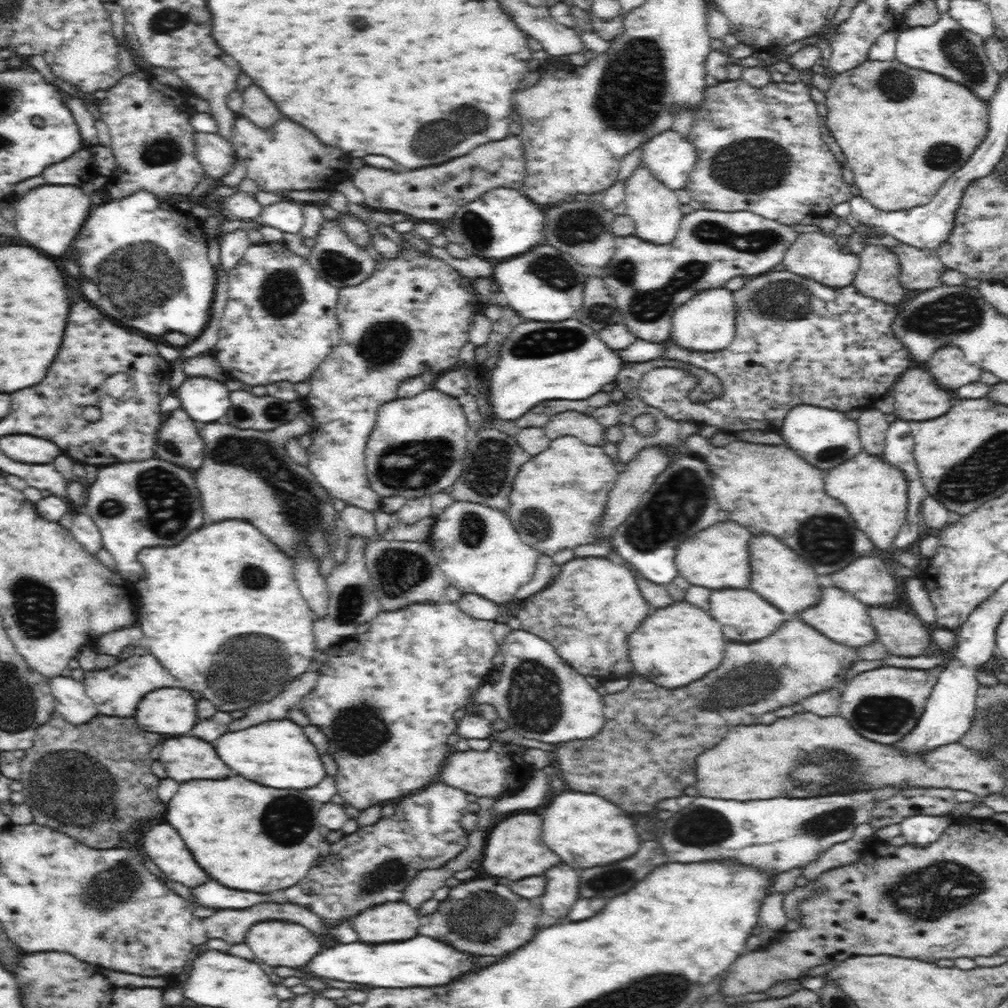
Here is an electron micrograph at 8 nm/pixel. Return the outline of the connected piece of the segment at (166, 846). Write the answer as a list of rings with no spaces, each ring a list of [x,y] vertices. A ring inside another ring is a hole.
[[[159,823],[142,834],[144,834],[142,846],[146,854],[162,870],[166,878],[188,888],[209,881],[208,878],[204,878],[204,874],[200,874],[196,862],[192,862],[192,856],[180,842],[181,838],[172,825]]]

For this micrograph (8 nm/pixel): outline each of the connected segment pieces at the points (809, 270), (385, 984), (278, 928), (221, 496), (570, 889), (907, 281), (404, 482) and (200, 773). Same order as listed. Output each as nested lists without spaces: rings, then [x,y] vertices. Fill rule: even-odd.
[[[823,231],[797,233],[796,240],[788,248],[788,252],[783,254],[781,263],[784,265],[784,270],[818,281],[823,286],[845,288],[852,285],[853,279],[860,270],[861,258],[851,250],[850,252],[842,250],[840,244],[836,243],[836,236],[832,232]]]
[[[416,936],[408,942],[392,942],[388,946],[364,946],[360,942],[348,946],[336,946],[330,950],[322,950],[308,970],[318,976],[336,978],[342,982],[356,982],[361,986],[376,986],[376,988],[414,988],[414,986],[446,986],[458,978],[480,972],[480,964],[476,955],[470,950],[454,948],[448,942]]]
[[[264,921],[251,926],[244,943],[254,952],[257,961],[273,967],[306,968],[312,962],[312,958],[320,952],[320,942],[312,936],[310,930],[288,922]]]
[[[308,412],[300,413],[294,420],[275,428],[272,432],[255,435],[227,422],[198,424],[198,435],[203,444],[200,468],[194,471],[194,480],[200,490],[206,518],[210,520],[246,520],[256,526],[262,534],[291,556],[292,542],[310,542],[320,557],[327,554],[325,534],[335,529],[335,510],[324,490],[309,469],[297,464],[286,455],[284,444],[308,434],[312,417]],[[314,510],[314,518],[310,518]]]
[[[566,864],[552,866],[546,874],[546,888],[544,894],[538,898],[540,906],[550,916],[564,916],[570,906],[576,902],[578,894],[578,872]]]
[[[900,240],[896,246],[881,246],[896,257],[899,274],[897,283],[906,293],[937,288],[944,284],[950,269],[938,257],[934,248],[910,246]]]
[[[434,388],[422,391],[414,398],[398,398],[380,406],[376,414],[376,424],[368,436],[364,452],[372,488],[382,497],[405,496],[408,499],[449,489],[460,476],[462,461],[466,456],[471,434],[467,422],[466,413],[458,399]]]
[[[192,736],[166,740],[159,761],[164,763],[167,778],[179,784],[192,780],[224,780],[232,776],[214,748]]]

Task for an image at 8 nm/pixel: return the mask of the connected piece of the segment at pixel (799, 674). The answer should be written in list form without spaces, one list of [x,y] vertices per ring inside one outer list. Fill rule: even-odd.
[[[786,622],[772,636],[760,642],[728,644],[726,658],[718,670],[710,672],[702,680],[688,682],[678,689],[665,689],[652,684],[646,678],[634,678],[629,687],[603,696],[604,726],[592,738],[558,743],[551,752],[552,765],[562,772],[562,778],[574,792],[584,792],[612,798],[624,814],[656,814],[662,803],[697,790],[700,775],[697,774],[700,758],[708,750],[716,750],[720,741],[727,737],[735,726],[752,726],[761,714],[780,710],[781,706],[801,703],[805,698],[818,693],[840,689],[848,680],[858,658],[858,647],[838,643],[816,627],[804,622]]]

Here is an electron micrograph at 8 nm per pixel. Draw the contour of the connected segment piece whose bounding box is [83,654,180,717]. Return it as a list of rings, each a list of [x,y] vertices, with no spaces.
[[[151,654],[132,655],[128,660],[121,660],[107,669],[94,669],[86,674],[83,683],[88,696],[94,701],[97,714],[114,717],[134,716],[139,702],[152,690],[180,688],[177,678],[162,668],[160,661]]]

